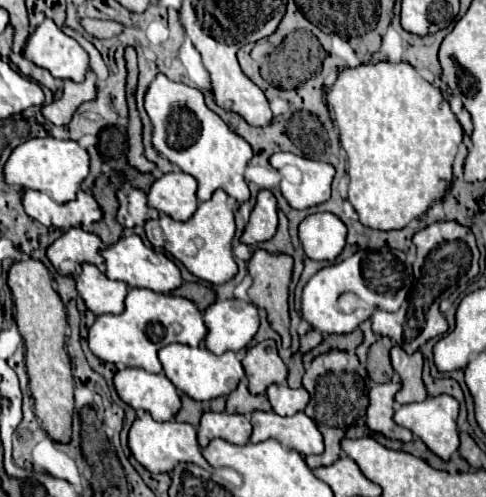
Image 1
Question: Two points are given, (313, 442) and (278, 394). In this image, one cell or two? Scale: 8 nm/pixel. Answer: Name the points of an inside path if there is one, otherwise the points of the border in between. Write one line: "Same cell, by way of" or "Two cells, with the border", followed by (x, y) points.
Two cells, with the border (272, 410), (275, 413), (277, 413), (277, 415), (282, 416), (293, 416), (295, 415), (295, 413), (303, 412)

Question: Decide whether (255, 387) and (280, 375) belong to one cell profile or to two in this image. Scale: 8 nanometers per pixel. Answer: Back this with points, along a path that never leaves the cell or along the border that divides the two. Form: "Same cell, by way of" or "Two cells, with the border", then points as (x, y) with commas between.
Same cell, by way of (267, 376)

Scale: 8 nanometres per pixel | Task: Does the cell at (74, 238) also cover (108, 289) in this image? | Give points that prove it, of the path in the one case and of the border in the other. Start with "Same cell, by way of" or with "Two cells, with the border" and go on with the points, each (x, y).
Two cells, with the border (75, 277), (82, 271), (81, 265), (85, 263), (96, 265), (100, 270), (103, 271)

